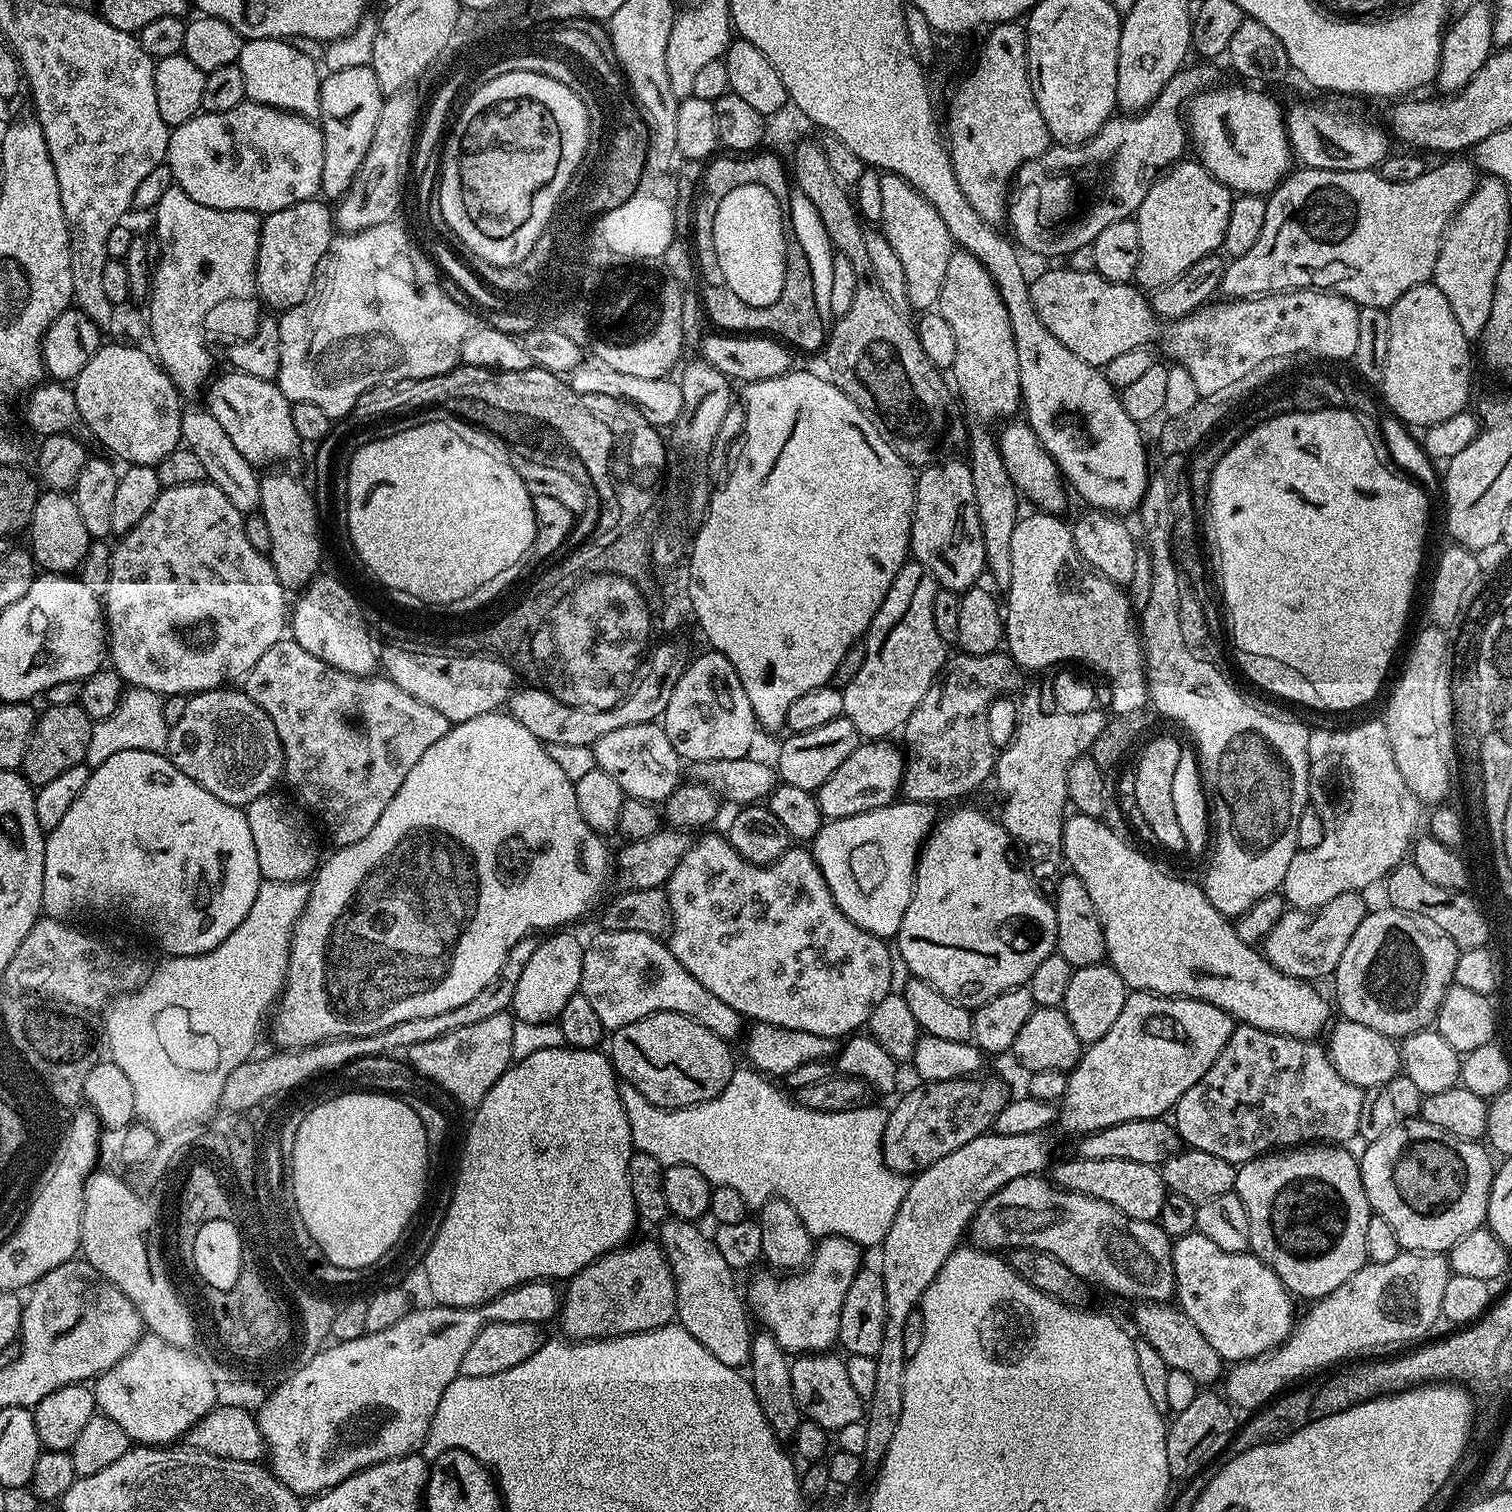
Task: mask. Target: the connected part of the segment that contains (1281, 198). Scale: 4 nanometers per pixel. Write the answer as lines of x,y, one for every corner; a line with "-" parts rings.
1448,158
1445,164
1436,164
1429,167
1414,182
1386,182
1379,171
1367,168
1366,170
1326,170
1325,168
1305,168
1301,167
1300,172
1293,171
1283,182
1277,184
1273,192
1266,200
1266,222
1262,222
1262,234
1258,234
1258,242
1246,250
1246,254
1229,259
1227,261
1224,277
1219,286
1221,293
1225,297
1233,300
1251,300
1254,296
1270,296
1274,292
1290,292
1297,288
1314,288
1317,290
1327,290
1337,292
1339,296
1344,296
1352,300
1360,308
1382,308
1389,309
1406,290
1414,290
1414,286
1426,284
1432,280
1432,271
1438,262
1440,247
1444,241
1444,234
1448,230
1448,225
1456,217
1460,207
1474,194
1478,183
1478,168
1471,159

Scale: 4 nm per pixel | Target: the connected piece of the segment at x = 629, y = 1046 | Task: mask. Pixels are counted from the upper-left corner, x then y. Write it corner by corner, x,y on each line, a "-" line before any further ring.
655,1012
638,1022
630,1022
615,1029
611,1033
610,1044
611,1040
610,1059
617,1077
623,1083
634,1086
642,1098
659,1108
685,1108
712,1100
722,1094
734,1071
729,1041
718,1038
718,1034
706,1030
706,1026
694,1022
694,1018
677,1012

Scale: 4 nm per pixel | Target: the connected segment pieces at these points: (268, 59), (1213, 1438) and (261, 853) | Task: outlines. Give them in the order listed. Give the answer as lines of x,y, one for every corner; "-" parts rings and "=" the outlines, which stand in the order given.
245,40
238,61
242,78
246,81
246,97
253,104
265,104
271,108
280,108
283,112
294,112
298,116
316,118
320,115
321,69
303,52
295,48
295,43
283,40
=
1204,1390
1196,1395
1190,1406
1186,1406
1186,1410
1177,1412
1171,1417
1166,1438
1166,1462
1168,1475
1173,1481
1191,1480
1231,1443
1238,1429
1235,1414
1237,1415
1233,1405
1229,1404
1223,1395
1216,1393
1215,1396
1212,1390
=
276,790
267,792
246,805
260,874
264,880
277,880
283,884
295,880
304,882
315,873
322,860
316,849
316,832
308,821
309,813
295,799
287,800
278,793

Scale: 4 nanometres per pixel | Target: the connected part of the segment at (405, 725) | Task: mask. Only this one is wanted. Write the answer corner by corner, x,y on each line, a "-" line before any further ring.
291,638
279,640
277,644
270,646
270,650
266,650
266,654
262,654
262,658
258,658
258,662
254,662
254,666
249,670
247,676
243,677
242,691
255,704
262,706
262,710
266,710
270,722
274,722
274,730
278,730
278,738
284,751
283,783
288,783
296,791
295,799
305,809
311,810
313,813
316,811
320,815
320,820
324,823
329,838
334,842
333,845
342,848
366,838
366,834
370,834
370,830
374,830
374,822
378,822
378,818
382,818
382,810
386,810
386,806
390,806
390,798
394,798
394,794
398,794
402,782
406,782
406,774
410,774
410,770
414,770
418,758
422,758
422,754
426,754
426,750
430,750
430,746
434,746
434,742
438,742
438,738
445,736
450,727
443,714
438,714
438,710
426,706
426,702
418,702
418,698
406,694
406,690
402,690
402,686
398,686
387,676
383,674
370,676
346,674
342,670
322,662
322,658
314,658
314,654
302,650
302,646
298,646
298,642

